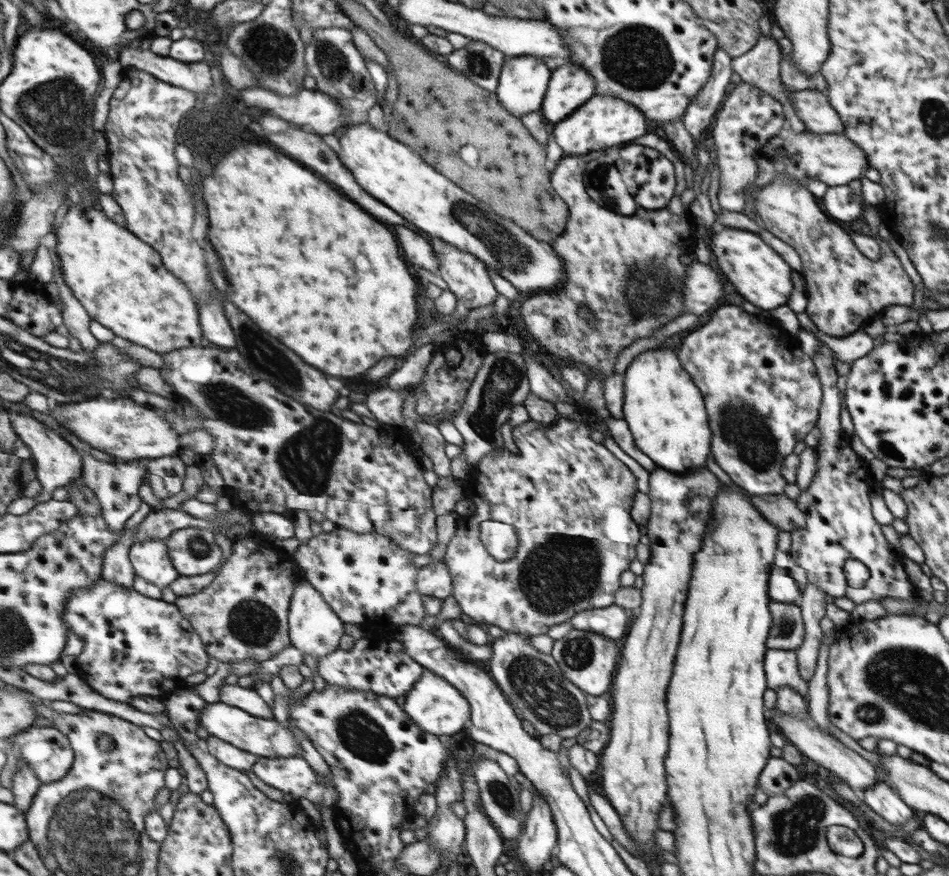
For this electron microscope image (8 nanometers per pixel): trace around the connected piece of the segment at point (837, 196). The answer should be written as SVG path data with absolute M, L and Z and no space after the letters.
M848 185L828 187L821 199L826 212L841 222L848 223L863 214L861 198Z

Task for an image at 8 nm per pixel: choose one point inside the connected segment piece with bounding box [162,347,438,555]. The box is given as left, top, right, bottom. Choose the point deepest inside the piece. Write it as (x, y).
(369, 482)

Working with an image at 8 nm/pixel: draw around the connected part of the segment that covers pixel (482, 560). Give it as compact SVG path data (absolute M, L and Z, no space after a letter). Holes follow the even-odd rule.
M585 406L580 407L580 411L575 416L560 416L556 419L556 423L551 426L540 425L530 420L527 424L513 427L513 441L515 442L515 450L500 447L502 453L494 455L489 452L482 460L476 464L470 472L469 478L474 482L474 488L462 493L469 500L475 503L476 509L473 515L461 516L456 527L454 536L448 543L443 563L450 570L452 577L453 596L461 606L464 619L468 622L476 624L484 623L486 625L495 625L503 631L524 632L529 636L538 636L538 634L547 634L550 627L554 625L567 623L572 617L580 612L609 607L616 604L617 592L621 588L626 588L626 584L622 584L622 576L626 576L626 572L630 572L630 568L634 568L634 560L638 560L638 544L642 544L642 536L646 536L646 528L642 528L642 524L636 524L630 514L635 494L638 491L636 486L636 478L630 472L628 466L617 456L614 456L610 449L607 449L603 443L596 443L590 438L590 432L593 430L593 424L587 422L587 418L594 416L589 413L589 409ZM486 524L510 524L515 527L516 536L518 537L518 548L516 554L507 561L495 559L484 549L483 527Z

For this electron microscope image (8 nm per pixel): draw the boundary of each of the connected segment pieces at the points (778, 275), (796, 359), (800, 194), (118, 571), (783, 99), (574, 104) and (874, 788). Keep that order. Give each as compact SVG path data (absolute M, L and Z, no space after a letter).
M725 227L718 234L712 236L712 252L716 256L716 262L720 264L720 270L726 274L726 278L736 286L736 290L761 310L774 310L778 306L786 305L788 296L792 292L792 280L790 280L790 266L768 246L758 238L756 234L746 229Z
M724 306L712 310L704 319L704 325L690 332L687 337L682 340L682 345L677 351L680 362L684 366L689 376L694 376L694 380L698 380L698 384L702 384L702 392L706 392L705 408L710 408L710 428L713 429L713 451L716 462L721 470L730 476L731 483L738 488L748 492L750 496L756 495L775 495L784 493L786 488L786 479L782 477L782 462L793 453L794 447L804 440L804 436L816 426L816 420L820 420L820 410L824 398L822 397L822 389L820 388L821 380L818 380L820 374L816 374L814 362L810 355L802 354L797 337L793 337L777 323L766 323L759 320L757 316L751 315L744 311L740 306Z
M788 177L774 179L773 183L757 192L756 207L756 215L768 232L772 232L798 252L802 262L800 273L807 287L808 302L804 311L815 322L820 333L832 338L846 338L857 332L862 324L877 318L878 312L882 312L884 308L892 305L910 307L914 302L914 284L885 239L877 240L881 247L881 257L878 260L867 257L853 243L852 235L847 229L844 230L840 224L832 222L832 218L822 214L822 208L818 206L816 198L802 186L801 182Z
M144 501L142 508L132 517L128 531L116 546L113 546L105 558L104 577L126 588L135 588L137 572L131 560L131 550L135 542L138 527L154 512L150 504Z
M762 34L760 40L746 54L731 59L731 67L742 82L753 84L778 99L782 103L787 125L794 133L801 134L806 129L805 124L798 118L790 99L782 91L780 60L780 43L774 37Z
M566 61L552 71L548 94L542 106L543 117L552 126L560 123L596 94L596 77L585 67Z
M882 781L864 789L861 795L865 803L892 826L900 828L914 816L912 808L901 799L901 795Z

